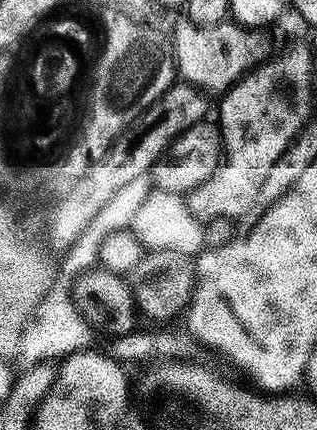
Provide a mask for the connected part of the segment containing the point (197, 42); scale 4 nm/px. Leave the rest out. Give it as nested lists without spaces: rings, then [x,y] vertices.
[[[180,17],[181,20],[177,21],[173,26],[173,44],[171,40],[171,50],[174,54],[174,63],[177,65],[178,75],[188,84],[193,84],[197,88],[201,89],[209,94],[214,94],[213,92],[217,92],[216,94],[223,94],[227,92],[230,88],[233,87],[240,79],[244,77],[247,72],[253,70],[253,68],[257,67],[259,64],[262,64],[270,57],[272,53],[271,50],[271,42],[265,36],[266,33],[260,32],[258,29],[248,29],[244,25],[240,25],[234,21],[226,20],[221,24],[217,24],[215,27],[199,27],[196,24],[193,24],[188,20],[188,17]]]

